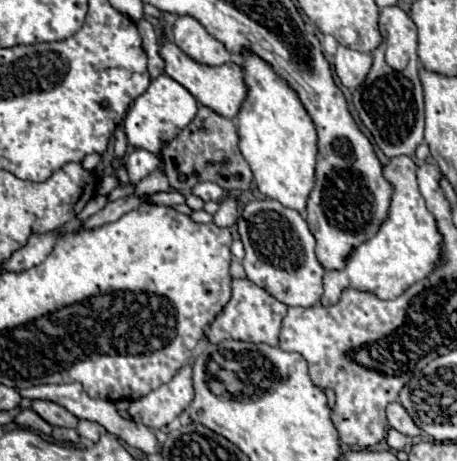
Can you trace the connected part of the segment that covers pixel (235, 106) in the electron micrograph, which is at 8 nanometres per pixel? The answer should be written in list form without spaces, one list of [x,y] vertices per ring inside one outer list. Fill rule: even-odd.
[[[160,28],[158,46],[160,46],[160,58],[166,62],[166,74],[170,78],[174,78],[176,82],[180,82],[202,106],[208,106],[208,108],[216,110],[220,116],[226,116],[226,118],[234,118],[238,114],[240,104],[246,98],[242,68],[238,64],[234,64],[234,62],[228,62],[228,64],[222,64],[222,66],[200,64],[200,62],[192,60],[188,54],[184,54],[174,44],[174,38],[166,32],[166,28]]]

